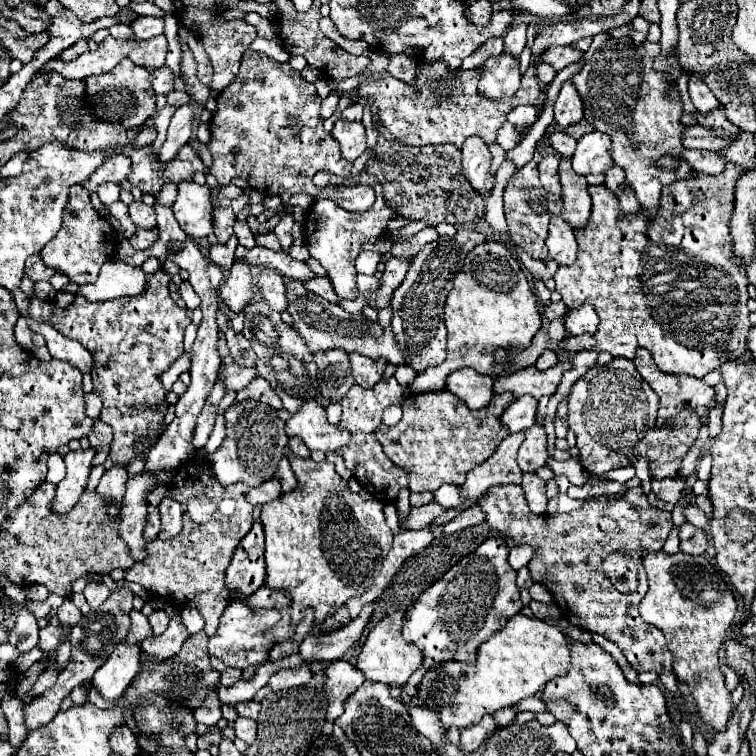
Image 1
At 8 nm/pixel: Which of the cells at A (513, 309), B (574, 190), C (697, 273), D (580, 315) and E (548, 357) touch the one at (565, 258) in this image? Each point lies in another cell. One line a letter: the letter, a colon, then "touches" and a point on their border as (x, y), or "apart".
A: apart
B: touches (565, 223)
C: touches (575, 253)
D: apart
E: apart

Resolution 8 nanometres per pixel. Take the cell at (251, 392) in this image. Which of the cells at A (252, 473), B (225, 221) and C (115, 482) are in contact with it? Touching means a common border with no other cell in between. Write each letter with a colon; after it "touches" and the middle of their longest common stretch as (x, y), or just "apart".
A: touches (257, 401)
B: apart
C: apart

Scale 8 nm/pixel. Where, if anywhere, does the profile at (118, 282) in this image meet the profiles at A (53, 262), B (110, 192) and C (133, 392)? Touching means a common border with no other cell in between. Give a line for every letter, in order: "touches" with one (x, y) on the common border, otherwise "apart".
A: touches (98, 273)
B: apart
C: touches (115, 297)

